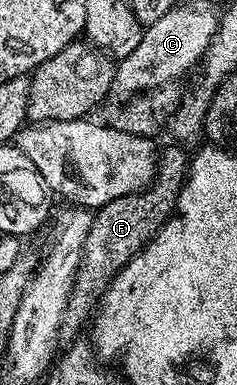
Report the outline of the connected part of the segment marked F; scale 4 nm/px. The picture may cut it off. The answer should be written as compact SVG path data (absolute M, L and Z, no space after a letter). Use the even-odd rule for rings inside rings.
M173 145L159 153L158 173L145 190L138 194L117 197L116 200L109 201L93 213L90 230L85 238L81 263L63 312L61 337L76 335L85 320L87 323L111 279L126 266L128 260L134 258L146 246L155 232L177 209L178 194L182 190L188 154L182 151L185 149L181 145Z

